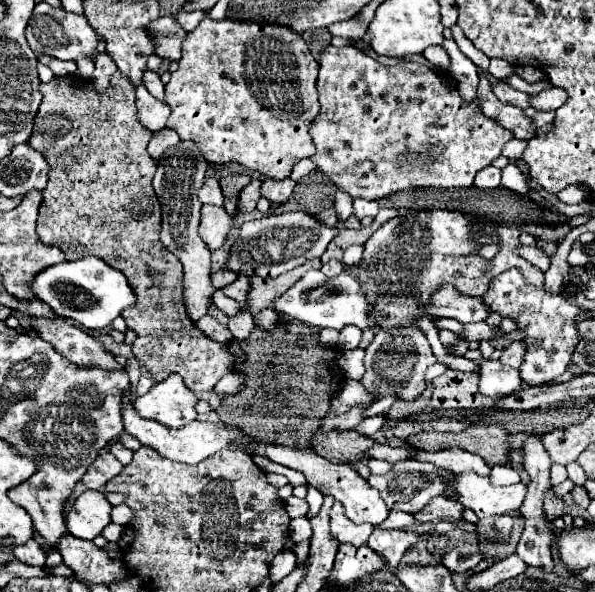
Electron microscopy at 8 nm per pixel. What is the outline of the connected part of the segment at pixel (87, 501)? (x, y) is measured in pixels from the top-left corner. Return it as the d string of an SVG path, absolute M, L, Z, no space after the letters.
M84 491L66 515L66 529L78 539L92 541L110 523L112 505L100 491Z

